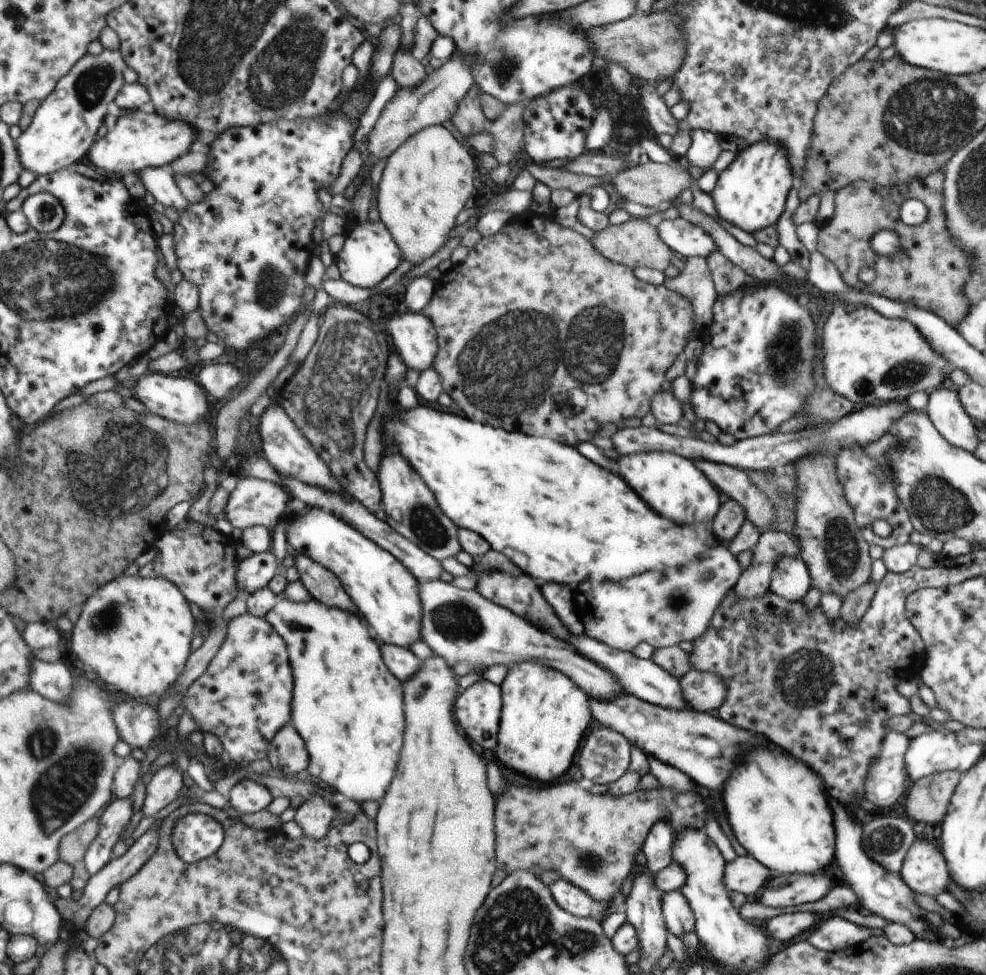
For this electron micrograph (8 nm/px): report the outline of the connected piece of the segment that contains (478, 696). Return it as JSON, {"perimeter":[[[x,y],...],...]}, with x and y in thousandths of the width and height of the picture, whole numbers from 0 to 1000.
{"perimeter":[[[487,695],[470,707],[461,718],[461,738],[465,738],[467,749],[490,769],[500,769],[504,763],[508,728],[506,705]]]}

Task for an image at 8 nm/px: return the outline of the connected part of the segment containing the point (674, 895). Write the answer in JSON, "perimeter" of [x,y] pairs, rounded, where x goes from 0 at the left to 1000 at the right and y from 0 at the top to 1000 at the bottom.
{"perimeter":[[[689,914],[670,917],[669,930],[675,954],[691,963],[695,956],[704,956],[704,942],[695,920]]]}

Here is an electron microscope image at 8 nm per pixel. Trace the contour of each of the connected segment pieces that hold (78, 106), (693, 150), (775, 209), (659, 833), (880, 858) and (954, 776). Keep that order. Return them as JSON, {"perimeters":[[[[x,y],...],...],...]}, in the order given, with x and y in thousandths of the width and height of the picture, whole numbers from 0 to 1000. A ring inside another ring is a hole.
{"perimeters":[[[[105,49],[99,56],[88,54],[66,80],[60,82],[54,96],[43,104],[29,133],[24,133],[16,144],[19,160],[25,170],[35,182],[52,181],[64,173],[73,172],[77,167],[90,158],[98,144],[98,135],[104,129],[106,119],[111,115],[111,105],[116,105],[121,94],[128,89],[125,72],[131,68],[123,51],[109,51]]],[[[705,131],[700,137],[700,152],[695,158],[696,165],[705,172],[719,173],[727,164],[731,152],[727,139],[719,133]]],[[[770,144],[746,156],[743,166],[726,181],[720,202],[725,217],[737,230],[760,240],[790,230],[798,197],[807,191],[798,154],[784,144]]],[[[667,843],[655,857],[651,866],[650,881],[656,886],[660,898],[666,898],[681,882],[681,868],[683,868],[683,849],[676,843]]],[[[898,833],[873,846],[875,874],[900,894],[912,896],[926,859],[926,849],[918,839],[900,837]]],[[[956,790],[928,800],[916,821],[920,837],[931,846],[940,843],[951,847],[959,837],[975,796],[971,790]]]]}

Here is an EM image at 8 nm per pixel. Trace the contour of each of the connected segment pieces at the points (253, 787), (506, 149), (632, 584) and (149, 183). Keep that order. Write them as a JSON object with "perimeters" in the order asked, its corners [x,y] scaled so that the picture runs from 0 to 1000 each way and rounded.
{"perimeters":[[[[247,798],[235,807],[230,817],[233,826],[242,833],[260,834],[269,831],[277,823],[275,810],[257,800],[257,798]]],[[[539,103],[514,107],[506,121],[492,126],[492,133],[498,137],[498,144],[500,144],[500,156],[498,158],[505,168],[515,168],[529,154],[529,117],[537,105]]],[[[725,558],[717,565],[717,570],[713,570],[713,574],[706,574],[701,583],[691,583],[689,587],[650,587],[644,593],[640,591],[640,595],[628,595],[624,599],[595,595],[595,599],[587,599],[587,603],[583,603],[581,612],[589,624],[589,638],[595,652],[603,652],[603,656],[634,669],[641,669],[651,658],[665,666],[687,662],[693,656],[702,658],[713,651],[728,619],[747,600],[752,589],[747,572],[737,565],[737,559]]],[[[151,172],[141,176],[148,196],[154,199],[161,209],[175,211],[183,219],[192,213],[193,207],[180,191],[176,179],[168,172]]]]}

